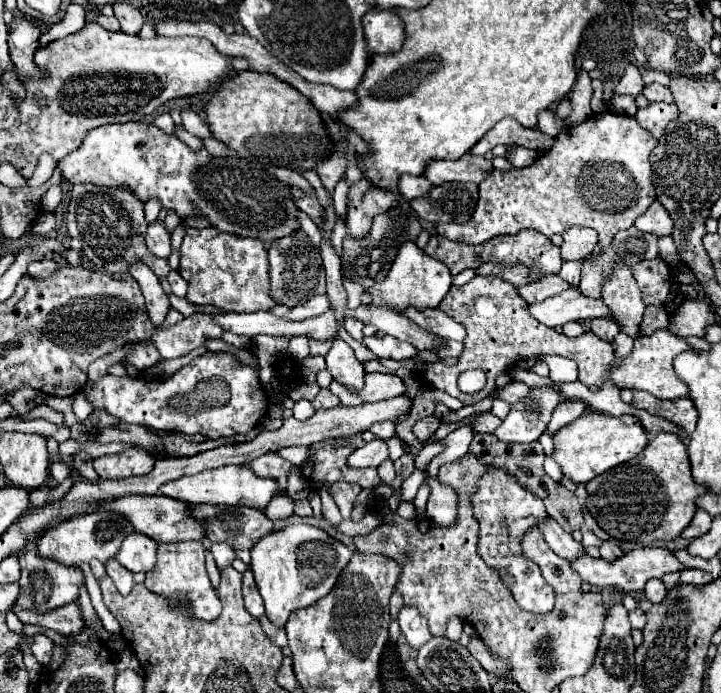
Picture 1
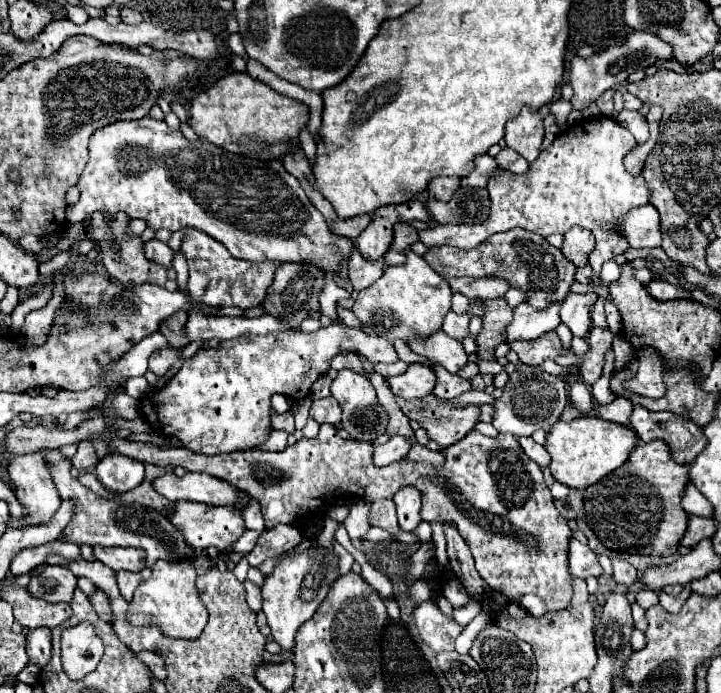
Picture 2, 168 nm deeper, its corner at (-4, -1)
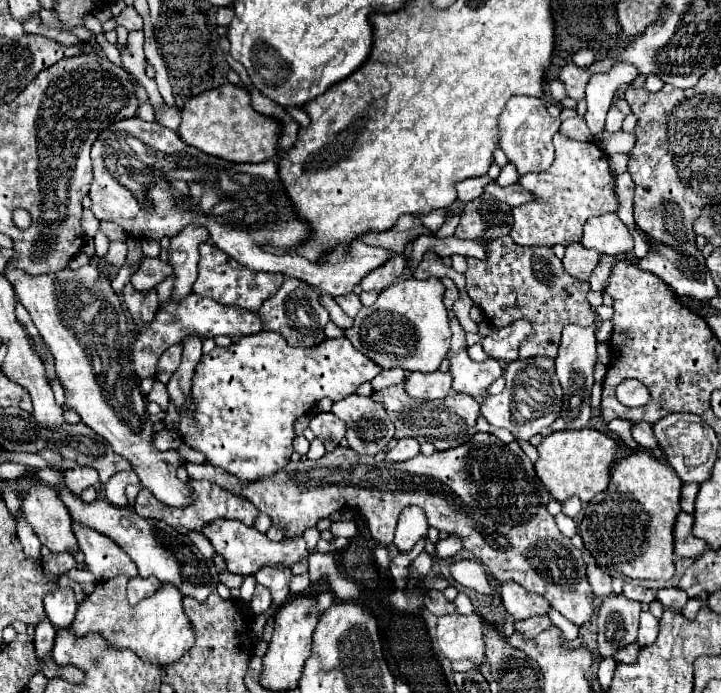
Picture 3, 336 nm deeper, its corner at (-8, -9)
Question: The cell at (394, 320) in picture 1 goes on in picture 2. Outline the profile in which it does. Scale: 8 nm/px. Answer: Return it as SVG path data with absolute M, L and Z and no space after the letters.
M436 331L426 341L422 341L422 339L410 341L410 349L428 359L434 359L442 367L446 367L450 373L464 369L464 365L468 363L468 355L466 355L462 343L458 339L446 335L444 331Z

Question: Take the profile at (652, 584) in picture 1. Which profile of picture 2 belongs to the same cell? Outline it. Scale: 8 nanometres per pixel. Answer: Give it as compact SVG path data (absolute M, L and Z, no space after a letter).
M686 585L684 587L684 591L680 593L680 595L666 595L666 593L660 593L660 605L666 609L666 611L670 611L670 613L678 613L680 609L682 609L682 605L686 603L686 599L690 597L690 593L692 593L692 589L690 589L690 585Z

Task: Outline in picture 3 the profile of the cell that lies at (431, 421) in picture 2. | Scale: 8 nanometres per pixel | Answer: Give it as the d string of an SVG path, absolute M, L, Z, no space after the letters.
M398 385L398 387L386 387L384 391L374 391L372 397L374 401L384 405L388 417L394 421L396 439L414 437L420 443L426 441L434 443L436 449L444 451L444 449L458 447L476 435L476 419L480 415L480 407L470 395L458 393L454 397L444 397L436 401L418 401L418 399L410 399L404 393L404 385Z

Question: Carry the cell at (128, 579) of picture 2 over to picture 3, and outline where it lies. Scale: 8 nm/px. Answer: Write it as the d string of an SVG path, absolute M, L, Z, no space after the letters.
M144 577L130 579L128 581L128 589L126 589L128 603L130 605L140 603L144 597L148 597L150 593L154 593L158 587L160 587L160 581L156 581L156 579L144 579Z

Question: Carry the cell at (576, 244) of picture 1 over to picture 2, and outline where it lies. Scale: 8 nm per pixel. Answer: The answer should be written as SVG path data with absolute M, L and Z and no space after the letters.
M574 225L562 243L562 253L572 261L576 267L584 267L588 263L588 255L594 249L594 235L578 225Z

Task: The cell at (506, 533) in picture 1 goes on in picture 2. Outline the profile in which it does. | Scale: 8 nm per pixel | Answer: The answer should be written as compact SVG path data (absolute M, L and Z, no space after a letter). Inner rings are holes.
M322 425L316 439L300 439L280 453L252 449L206 457L190 453L184 447L156 447L152 443L120 439L110 427L90 437L90 443L94 445L98 459L108 453L120 453L140 463L182 467L186 471L206 473L228 481L260 503L266 527L276 527L280 523L292 525L298 517L304 517L322 505L330 507L332 503L326 501L342 493L376 501L392 499L402 487L412 485L422 495L424 521L450 521L452 525L458 525L458 533L466 537L474 555L476 571L494 591L510 599L528 593L540 595L546 601L548 611L566 609L572 599L572 577L566 569L566 549L572 531L554 507L540 465L522 451L518 439L510 433L484 437L478 431L470 431L462 441L440 449L444 453L444 465L438 471L430 463L416 463L410 459L376 467L372 465L372 443L342 439L332 425ZM106 435L110 435L110 441L104 441Z

